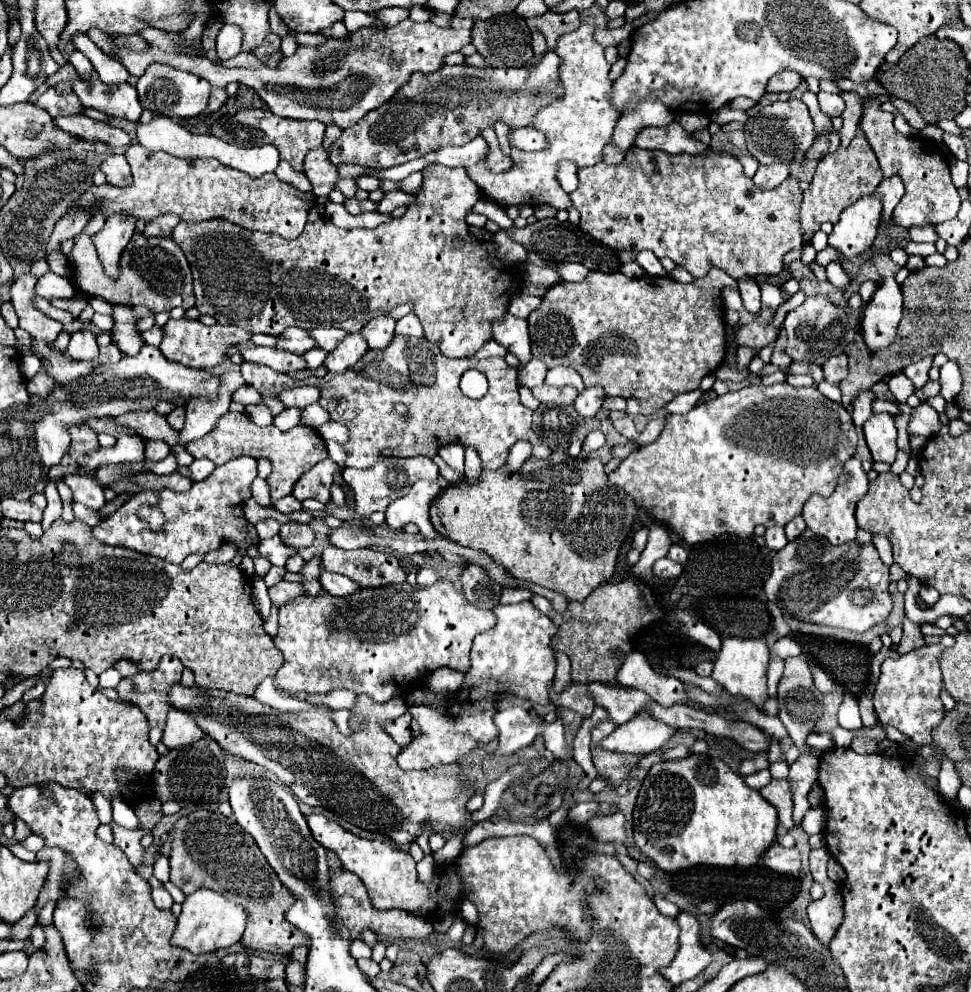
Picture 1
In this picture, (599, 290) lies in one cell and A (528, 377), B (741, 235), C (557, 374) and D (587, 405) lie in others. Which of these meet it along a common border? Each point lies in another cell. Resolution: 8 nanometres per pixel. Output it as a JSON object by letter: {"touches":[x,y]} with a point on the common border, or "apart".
{"A":{"touches":[541,360]},"B":{"touches":[721,270]},"C":{"touches":[574,369]},"D":{"touches":[599,386]}}

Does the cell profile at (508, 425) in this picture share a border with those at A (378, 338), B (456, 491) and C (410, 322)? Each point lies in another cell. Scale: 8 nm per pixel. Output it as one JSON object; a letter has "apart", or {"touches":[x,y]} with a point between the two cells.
{"A":{"touches":[384,348]},"B":{"touches":[540,458]},"C":{"touches":[408,336]}}

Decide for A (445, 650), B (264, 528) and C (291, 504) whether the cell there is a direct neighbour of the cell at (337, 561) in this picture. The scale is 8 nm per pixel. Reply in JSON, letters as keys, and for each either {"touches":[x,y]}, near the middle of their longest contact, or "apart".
{"A":{"touches":[383,586]},"B":"apart","C":"apart"}

